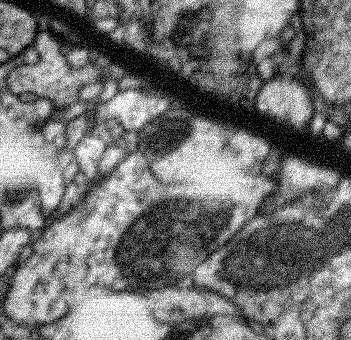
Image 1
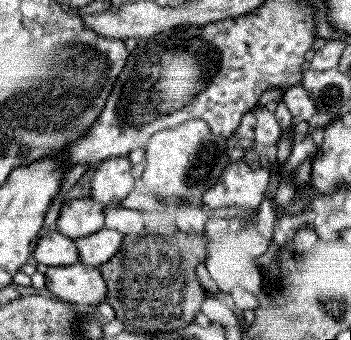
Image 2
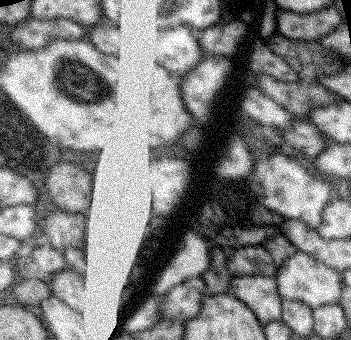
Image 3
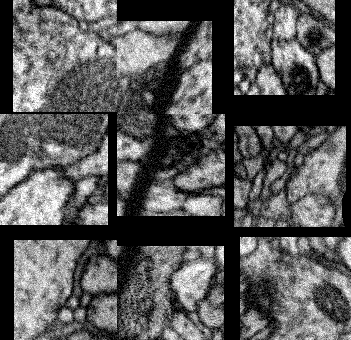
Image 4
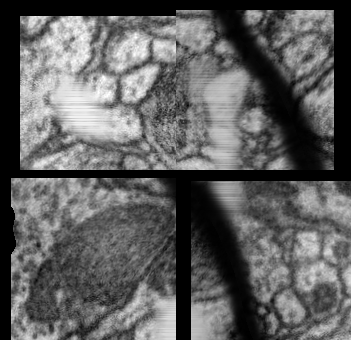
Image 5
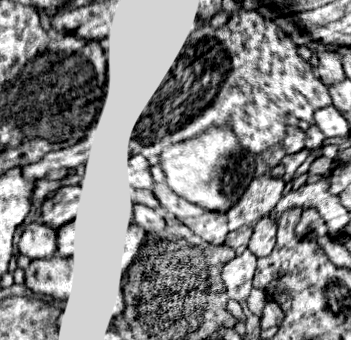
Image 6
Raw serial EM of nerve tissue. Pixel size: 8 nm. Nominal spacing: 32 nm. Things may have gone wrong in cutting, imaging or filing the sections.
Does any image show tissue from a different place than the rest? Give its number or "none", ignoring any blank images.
3

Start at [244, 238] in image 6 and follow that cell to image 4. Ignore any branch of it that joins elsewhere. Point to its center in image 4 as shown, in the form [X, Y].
[199, 205]

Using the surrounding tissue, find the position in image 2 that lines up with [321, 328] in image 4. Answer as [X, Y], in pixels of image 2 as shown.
[319, 327]

